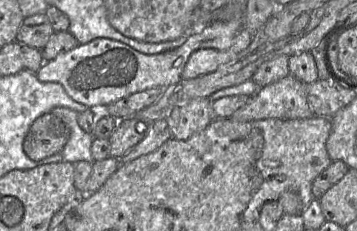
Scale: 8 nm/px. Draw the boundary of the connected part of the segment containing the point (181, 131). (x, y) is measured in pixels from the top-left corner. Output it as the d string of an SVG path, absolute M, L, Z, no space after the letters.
M199 97L174 107L165 120L171 138L186 140L205 129L215 119L212 101L207 97Z

